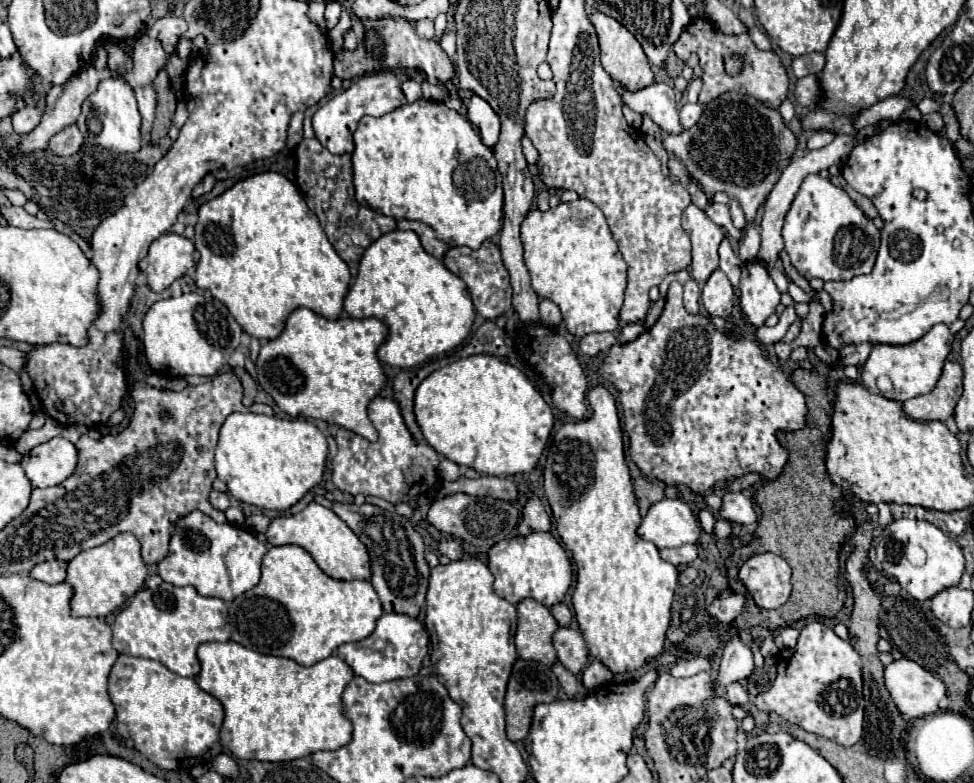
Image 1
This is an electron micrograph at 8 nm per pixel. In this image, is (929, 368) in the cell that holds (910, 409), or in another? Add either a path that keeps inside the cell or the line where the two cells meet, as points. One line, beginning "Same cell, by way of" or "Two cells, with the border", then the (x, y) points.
Two cells, with the border (903, 404), (908, 399), (930, 393), (936, 386), (942, 374), (944, 363), (947, 360)

